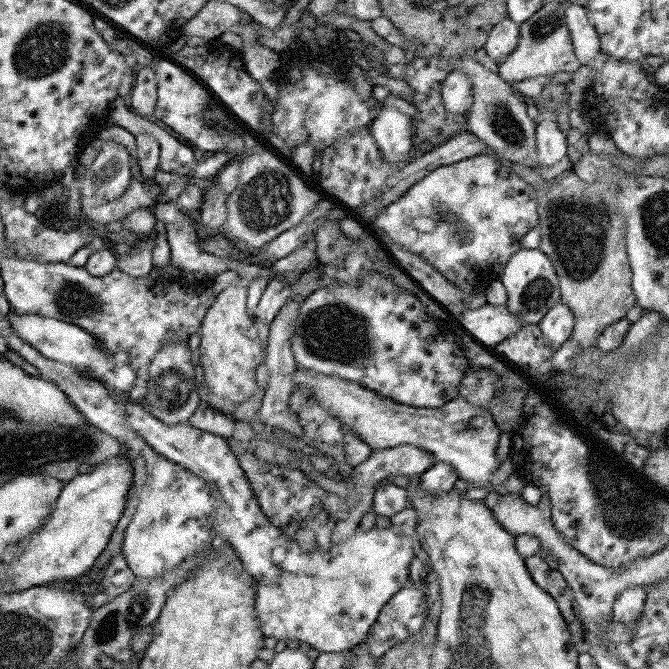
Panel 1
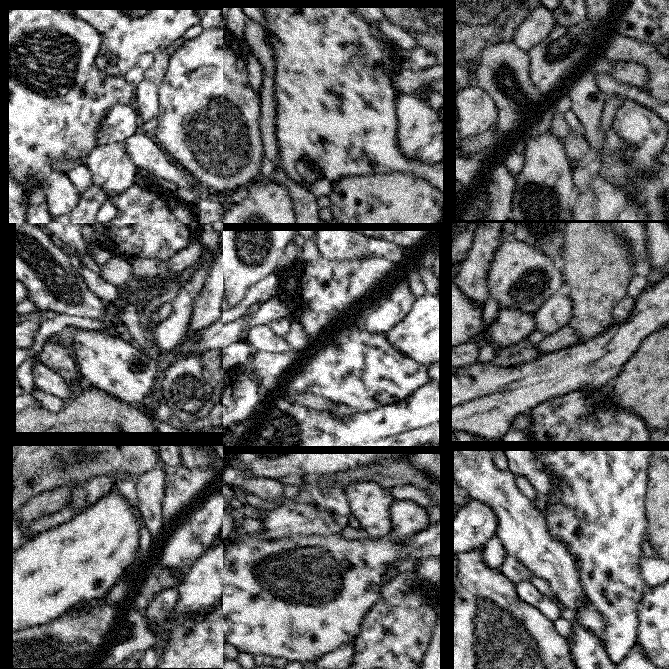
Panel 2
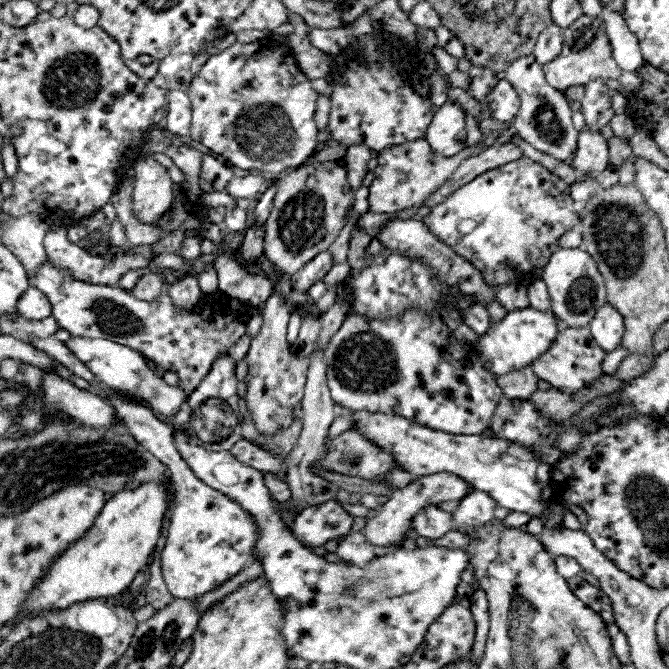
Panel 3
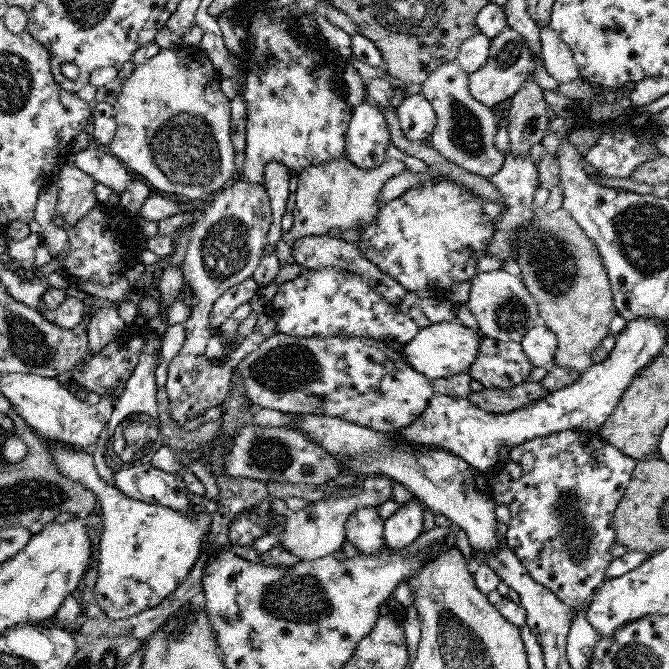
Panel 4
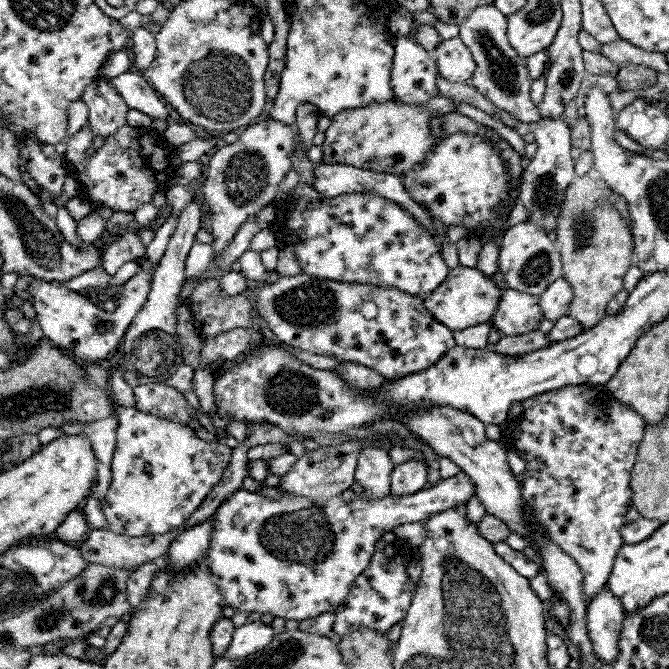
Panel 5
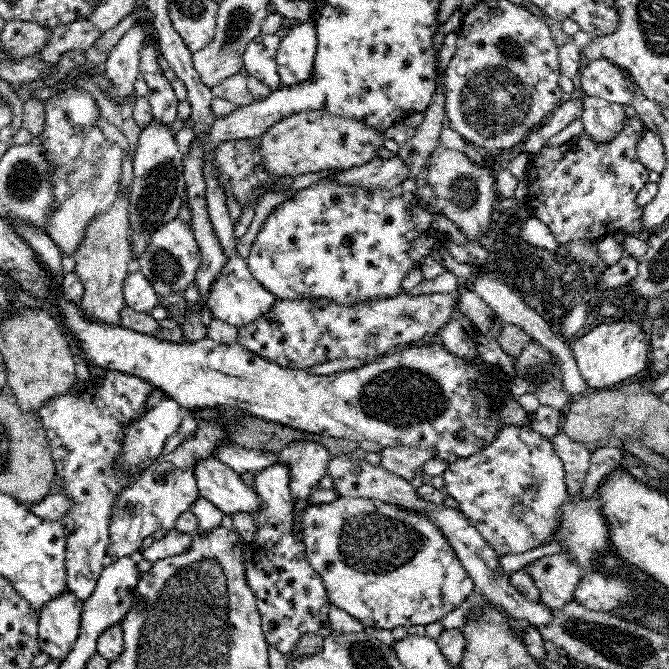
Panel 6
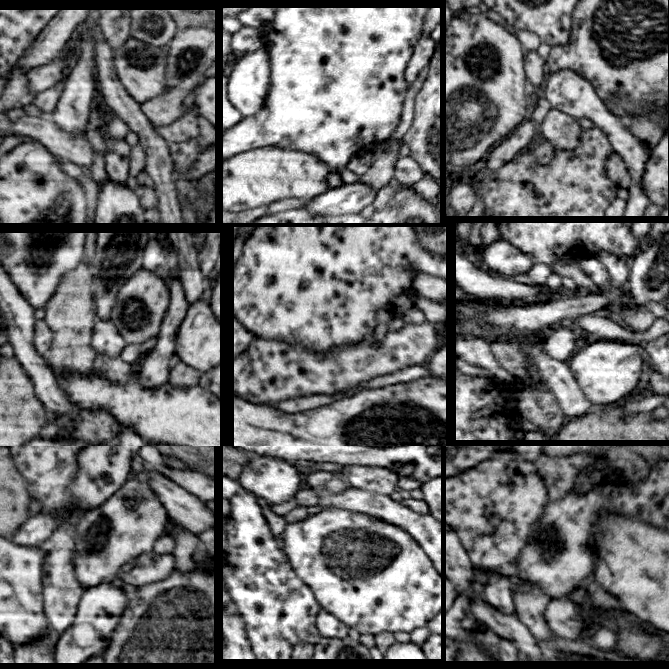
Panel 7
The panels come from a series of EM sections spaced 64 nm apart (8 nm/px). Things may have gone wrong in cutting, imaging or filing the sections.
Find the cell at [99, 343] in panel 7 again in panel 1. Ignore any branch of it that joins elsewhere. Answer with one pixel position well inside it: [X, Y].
[559, 324]

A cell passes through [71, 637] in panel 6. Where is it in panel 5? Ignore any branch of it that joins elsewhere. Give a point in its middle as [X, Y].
[604, 615]

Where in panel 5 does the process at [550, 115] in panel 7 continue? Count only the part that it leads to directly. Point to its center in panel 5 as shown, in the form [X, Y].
[109, 112]

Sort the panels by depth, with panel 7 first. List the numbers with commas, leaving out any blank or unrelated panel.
7, 6, 2, 5, 4, 3, 1

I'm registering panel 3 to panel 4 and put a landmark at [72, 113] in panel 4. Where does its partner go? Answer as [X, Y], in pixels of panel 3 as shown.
[145, 101]

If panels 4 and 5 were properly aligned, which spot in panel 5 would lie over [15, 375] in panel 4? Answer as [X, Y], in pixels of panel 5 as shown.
[31, 279]

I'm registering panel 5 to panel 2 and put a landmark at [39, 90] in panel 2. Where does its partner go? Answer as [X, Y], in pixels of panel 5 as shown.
[35, 21]

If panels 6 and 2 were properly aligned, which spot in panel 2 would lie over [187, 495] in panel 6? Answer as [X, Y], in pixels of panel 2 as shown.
[508, 540]

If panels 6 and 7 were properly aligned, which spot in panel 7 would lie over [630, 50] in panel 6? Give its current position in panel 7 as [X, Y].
[589, 64]

